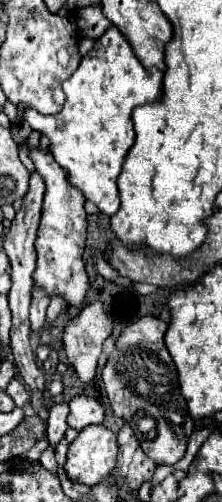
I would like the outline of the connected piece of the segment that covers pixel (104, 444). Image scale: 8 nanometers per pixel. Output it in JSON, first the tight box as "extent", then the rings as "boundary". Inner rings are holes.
{"extent":[65,426,117,486],"boundary":[[[87,426],[71,442],[65,474],[71,482],[95,486],[115,466],[117,436],[105,426]]]}

